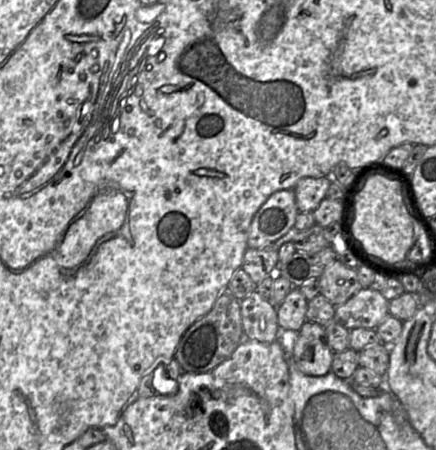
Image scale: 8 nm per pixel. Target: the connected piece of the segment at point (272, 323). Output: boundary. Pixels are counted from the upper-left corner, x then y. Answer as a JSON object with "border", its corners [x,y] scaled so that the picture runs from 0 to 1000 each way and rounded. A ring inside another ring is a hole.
{"border":[[[585,644],[553,669],[553,704],[564,753],[622,762],[642,751],[635,682]]]}

